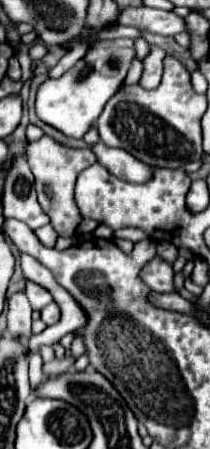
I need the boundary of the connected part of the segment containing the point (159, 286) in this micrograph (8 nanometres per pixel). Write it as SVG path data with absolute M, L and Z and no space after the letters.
M162 257L152 259L144 269L142 269L142 279L150 285L150 289L158 293L174 293L174 273L172 265L164 263Z

